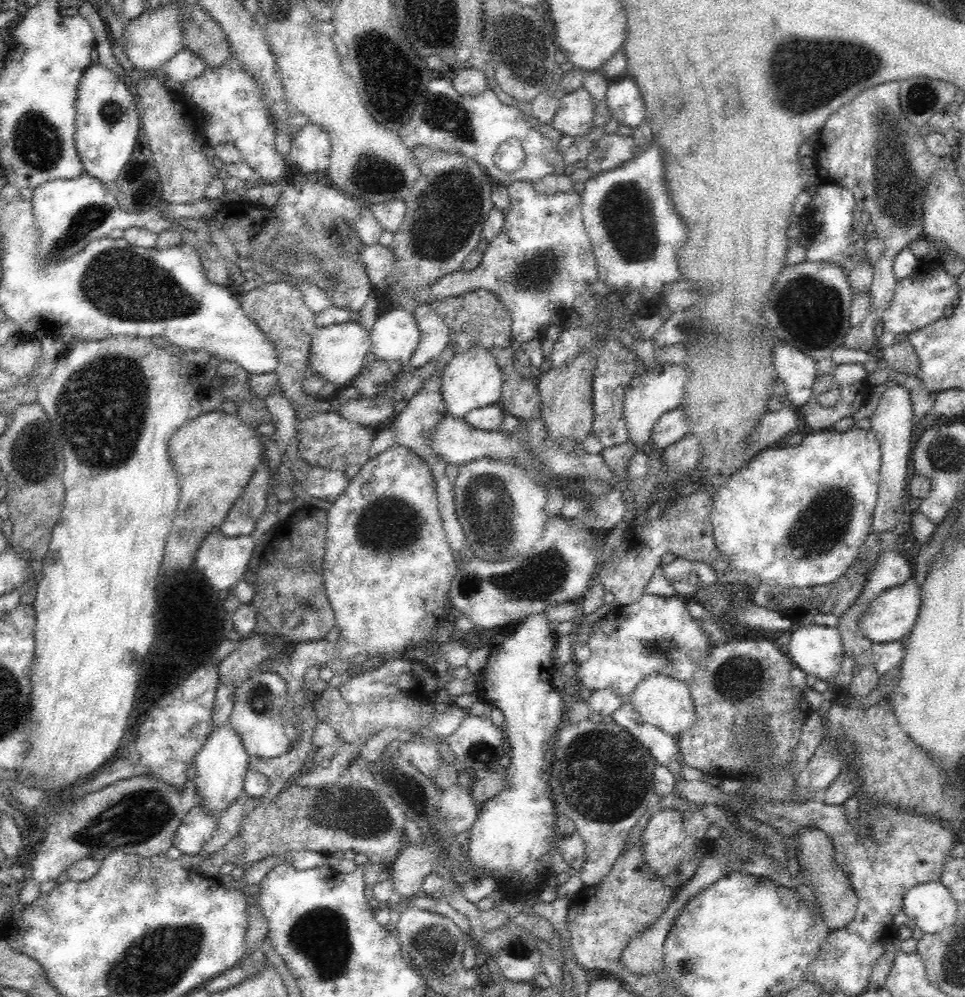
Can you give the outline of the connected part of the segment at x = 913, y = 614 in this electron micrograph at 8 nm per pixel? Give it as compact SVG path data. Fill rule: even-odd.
M910 577L904 584L887 588L868 602L864 612L858 616L858 632L876 643L900 641L912 630L918 618L920 605L920 583L914 577Z

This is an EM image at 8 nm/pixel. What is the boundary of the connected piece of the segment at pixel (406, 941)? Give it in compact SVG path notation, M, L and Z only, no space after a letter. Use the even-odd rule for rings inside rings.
M417 906L403 908L395 930L402 958L424 981L440 980L461 969L462 955L470 936L467 936L446 916L421 910Z

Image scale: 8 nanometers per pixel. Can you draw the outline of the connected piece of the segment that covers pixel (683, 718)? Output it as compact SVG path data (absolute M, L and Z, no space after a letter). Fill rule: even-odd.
M648 674L645 676L634 692L628 697L636 712L640 713L642 719L648 724L653 724L656 728L660 728L666 734L674 736L682 734L684 730L688 730L694 720L696 713L694 712L694 703L687 682L676 680L665 674Z

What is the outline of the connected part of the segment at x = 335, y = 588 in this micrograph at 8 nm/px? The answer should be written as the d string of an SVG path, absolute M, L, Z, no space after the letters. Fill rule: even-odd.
M394 445L376 458L368 459L358 471L358 474L349 480L344 492L338 496L327 510L327 535L325 538L325 555L323 558L323 581L329 603L335 614L335 637L339 639L338 656L336 659L353 660L357 654L368 653L374 656L381 654L394 655L404 653L409 647L418 646L431 640L430 630L442 625L452 608L452 601L448 596L452 576L456 574L457 564L454 562L454 553L446 540L442 517L438 513L438 497L436 485L427 463L415 452L401 445Z

